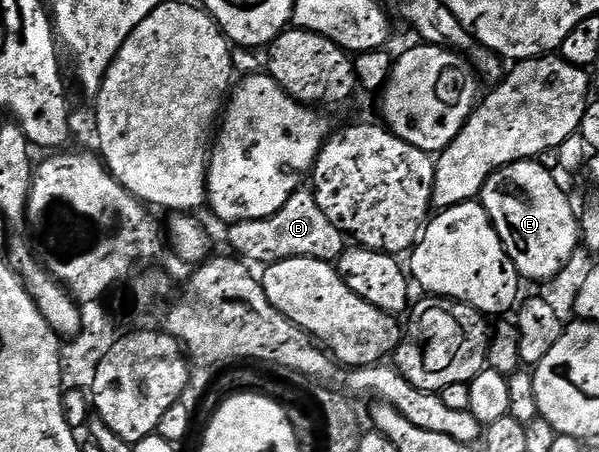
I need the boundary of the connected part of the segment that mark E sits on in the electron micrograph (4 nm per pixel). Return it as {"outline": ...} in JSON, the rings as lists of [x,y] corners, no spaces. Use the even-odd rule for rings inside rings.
{"outline":[[[534,158],[520,160],[509,164],[506,168],[500,168],[487,182],[481,191],[479,202],[487,210],[511,262],[515,262],[517,273],[526,281],[549,280],[557,276],[565,268],[565,263],[573,256],[573,251],[579,248],[578,213],[569,201],[567,193],[561,189],[558,177],[540,165]]]}

